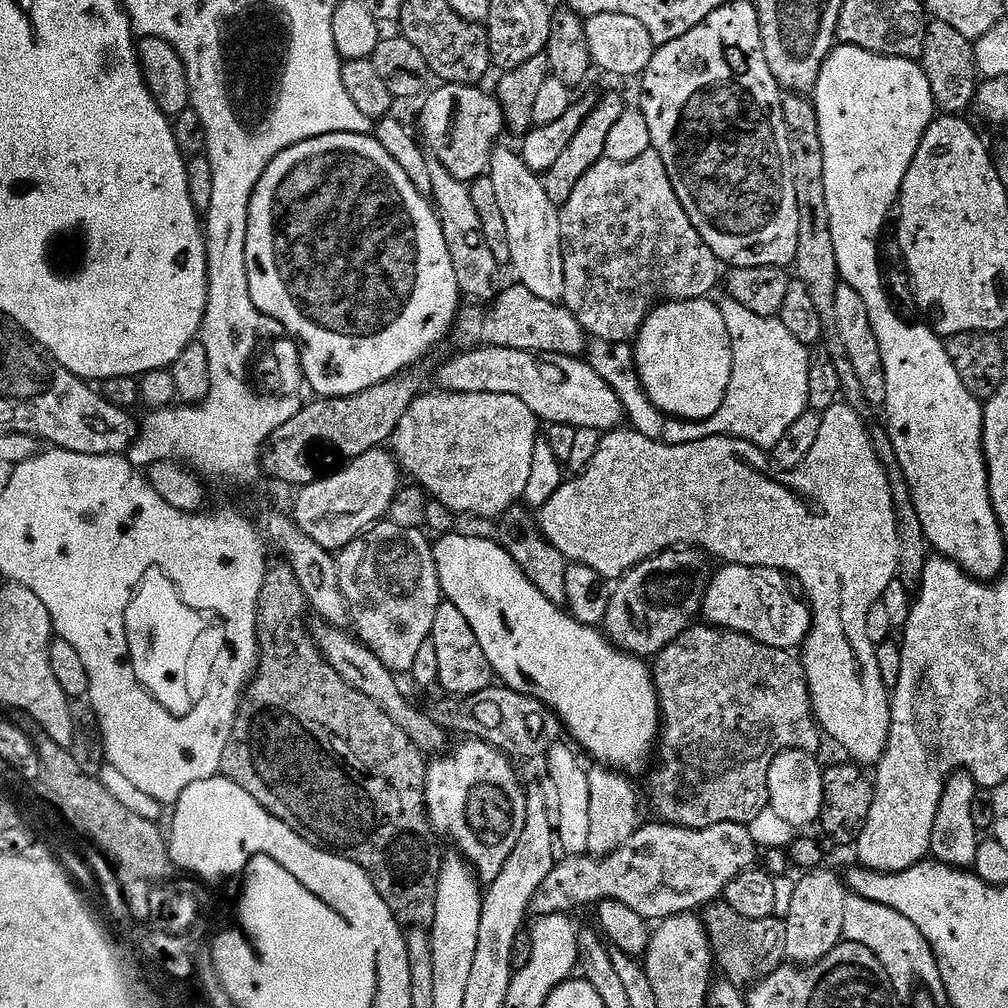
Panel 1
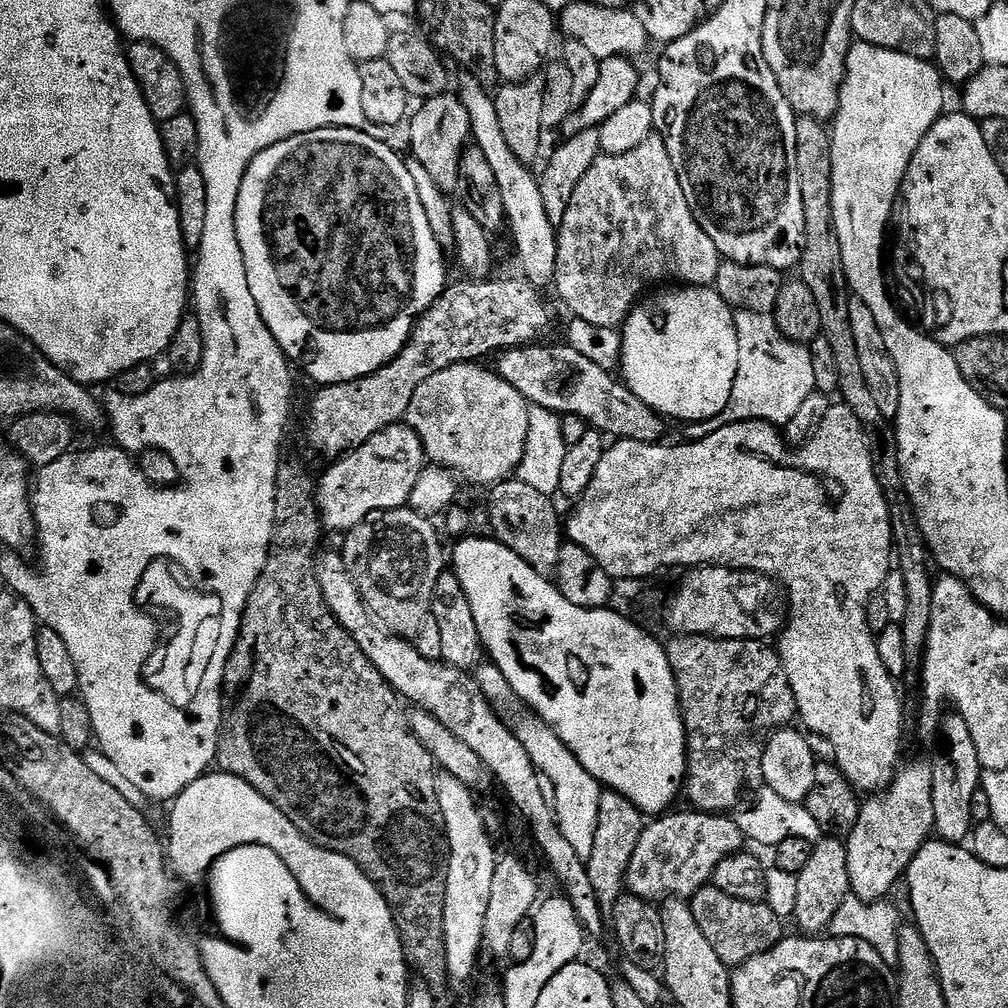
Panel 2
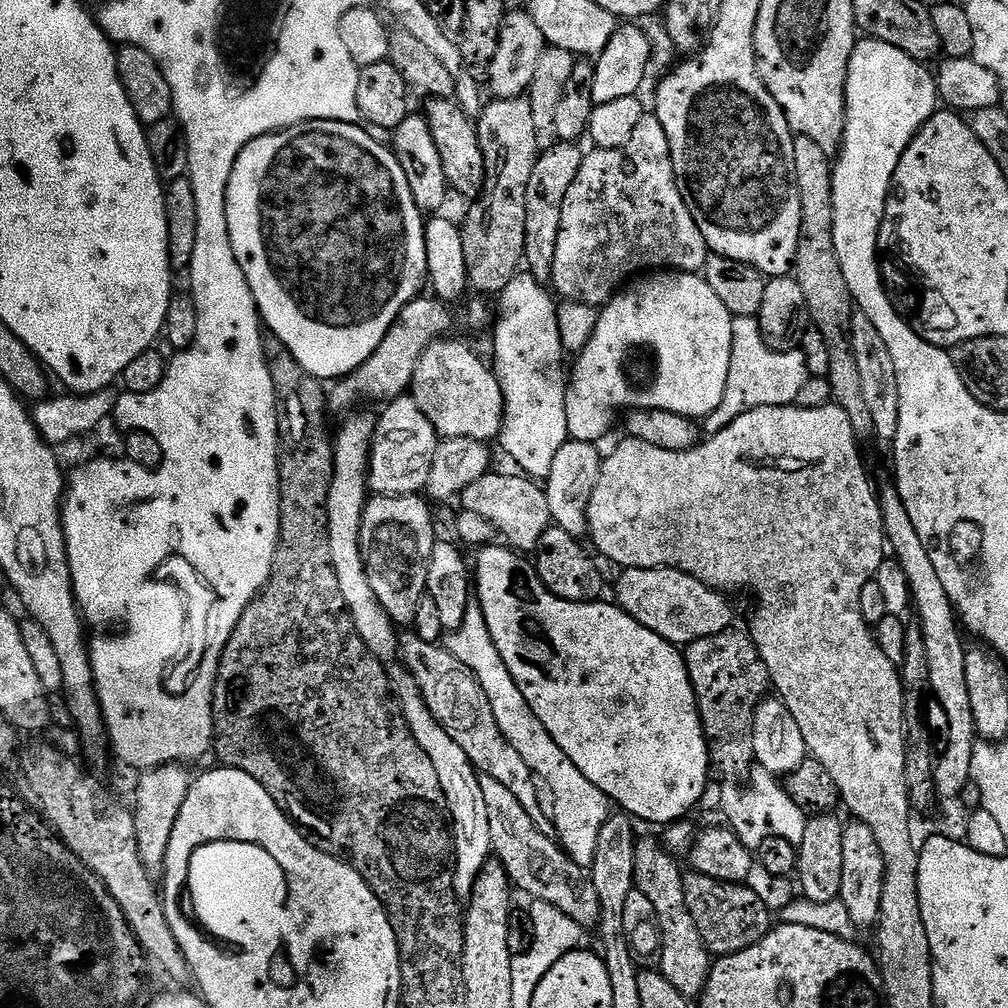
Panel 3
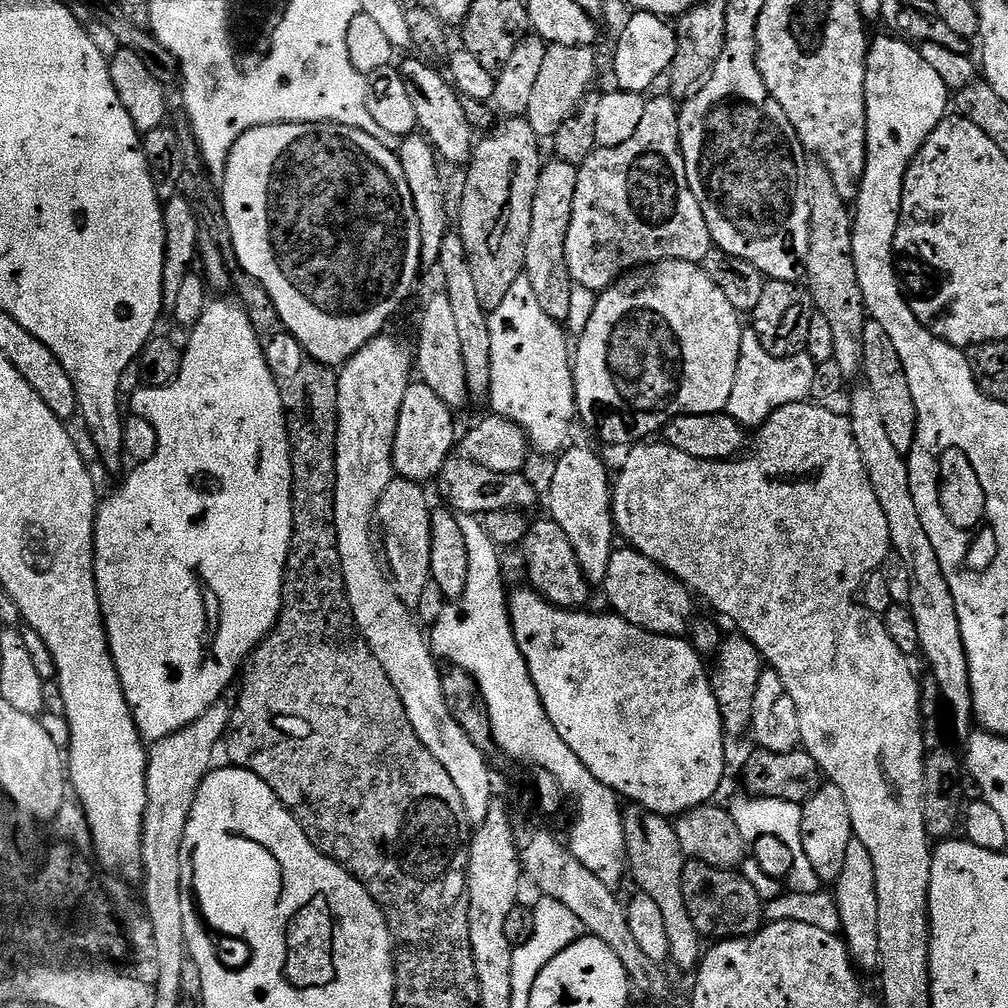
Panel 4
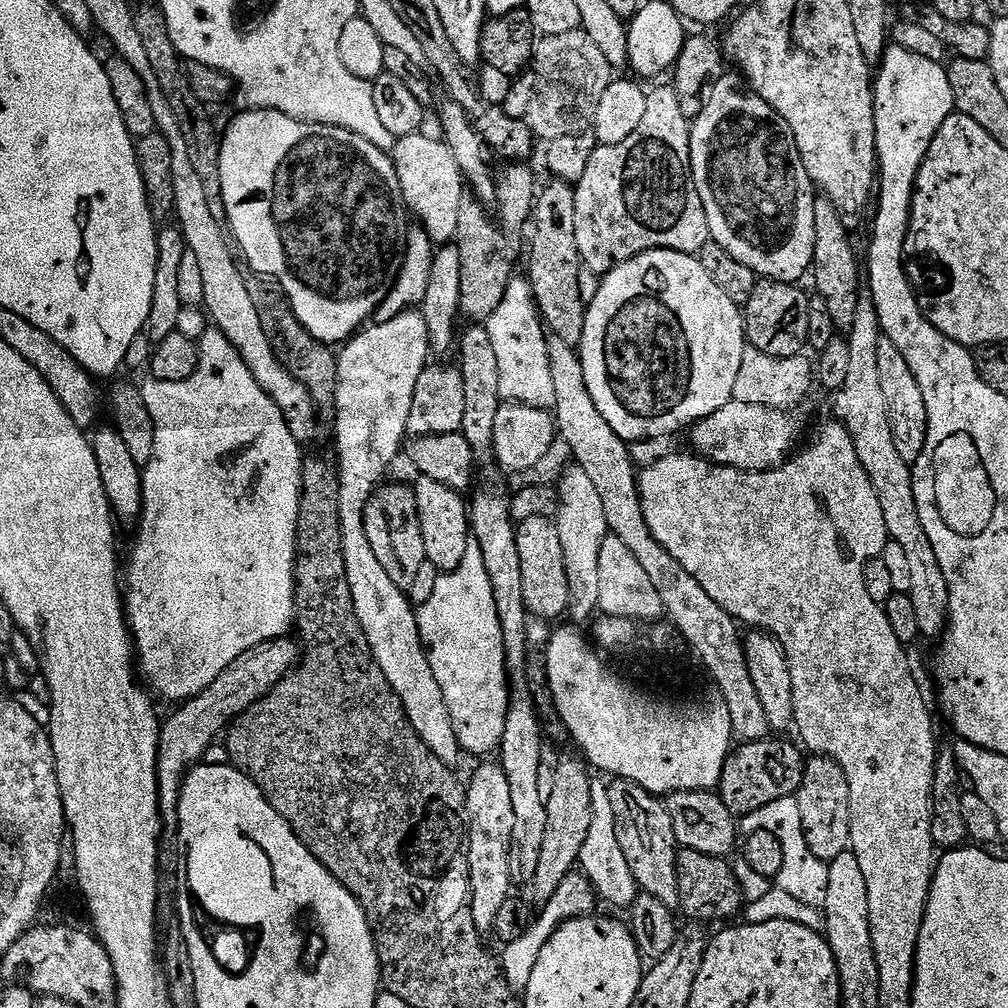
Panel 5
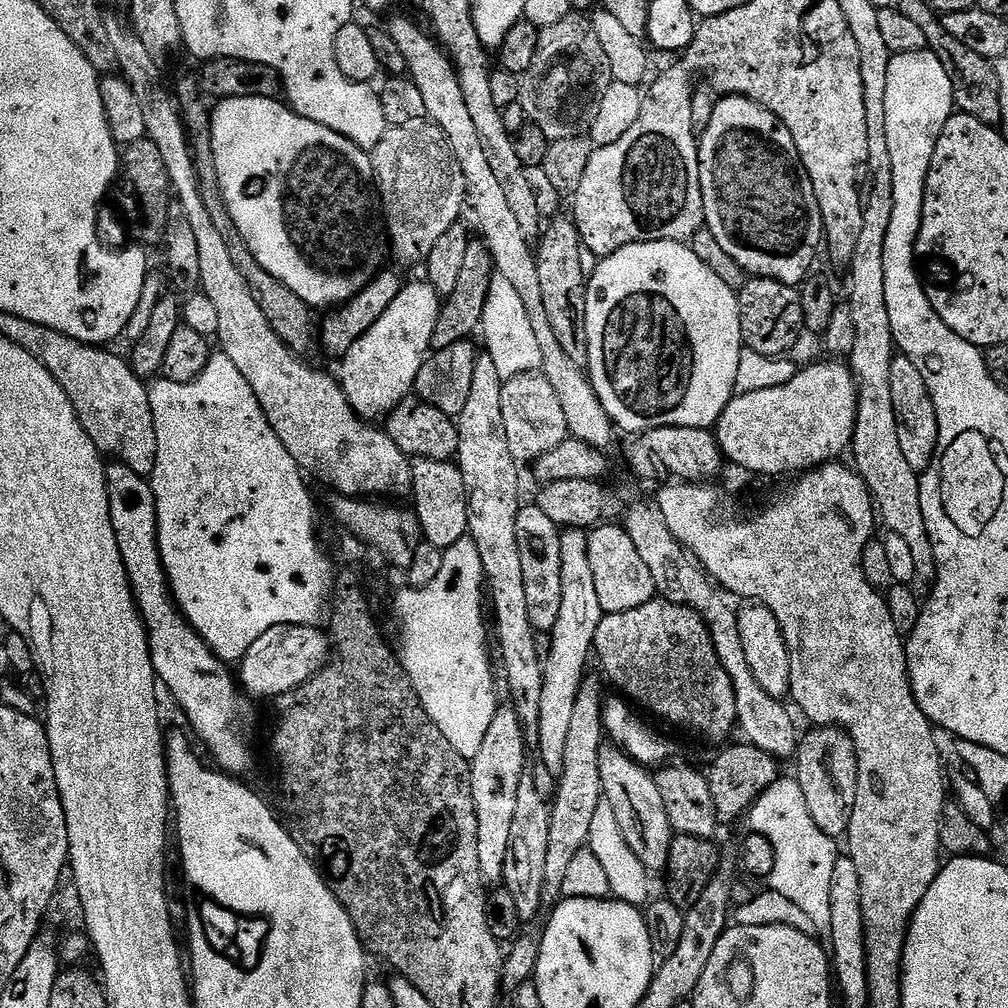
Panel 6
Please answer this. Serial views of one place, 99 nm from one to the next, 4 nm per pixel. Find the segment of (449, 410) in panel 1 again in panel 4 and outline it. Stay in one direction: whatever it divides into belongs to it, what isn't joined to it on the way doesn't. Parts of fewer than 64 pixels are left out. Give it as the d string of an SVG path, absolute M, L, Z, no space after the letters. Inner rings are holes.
M443 294L432 296L424 308L424 317L420 320L420 333L416 336L416 344L414 343L414 368L422 383L430 386L430 390L434 390L434 394L438 394L438 398L442 398L442 402L446 402L449 408L459 410L464 403L469 403L466 366L462 366L462 345L458 339L456 319L450 310L450 298L448 296Z

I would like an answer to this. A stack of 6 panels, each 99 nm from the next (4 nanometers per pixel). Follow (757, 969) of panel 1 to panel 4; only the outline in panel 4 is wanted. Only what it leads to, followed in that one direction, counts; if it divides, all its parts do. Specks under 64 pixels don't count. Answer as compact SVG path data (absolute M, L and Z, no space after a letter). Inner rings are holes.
M688 860L682 870L682 898L701 937L719 942L737 936L753 936L765 923L764 906L758 893L739 871L706 866Z

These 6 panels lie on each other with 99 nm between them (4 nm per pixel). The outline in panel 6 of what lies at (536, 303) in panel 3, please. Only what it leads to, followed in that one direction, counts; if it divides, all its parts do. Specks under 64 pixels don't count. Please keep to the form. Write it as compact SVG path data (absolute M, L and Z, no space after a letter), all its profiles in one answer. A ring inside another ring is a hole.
M493 275L490 294L486 296L483 336L484 344L488 347L485 348L486 355L494 358L494 366L504 381L527 372L535 372L542 366L542 346L538 346L534 330L530 327L530 317L526 314L526 306L518 290L514 290L510 278Z

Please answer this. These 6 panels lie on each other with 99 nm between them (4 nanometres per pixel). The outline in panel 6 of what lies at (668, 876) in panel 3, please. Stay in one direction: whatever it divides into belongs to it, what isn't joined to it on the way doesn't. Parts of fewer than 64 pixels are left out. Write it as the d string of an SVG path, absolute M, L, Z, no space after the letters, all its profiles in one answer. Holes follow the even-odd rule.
M608 742L601 747L598 754L598 770L602 770L603 799L606 808L612 811L616 824L620 827L619 839L636 856L638 862L648 869L649 873L663 873L668 867L668 855L672 845L672 823L666 814L666 805L656 785L655 775L645 765L630 758L623 748Z

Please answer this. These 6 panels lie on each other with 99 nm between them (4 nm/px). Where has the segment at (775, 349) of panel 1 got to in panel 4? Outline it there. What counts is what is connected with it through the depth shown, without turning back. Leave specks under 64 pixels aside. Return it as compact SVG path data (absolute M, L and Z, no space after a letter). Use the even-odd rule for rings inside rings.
M745 330L740 339L738 370L734 374L734 390L730 390L727 415L734 417L745 429L752 430L768 420L770 414L774 414L774 410L778 410L782 406L807 401L812 395L816 365L817 363L808 356L806 351L800 352L797 356L787 356L786 358L772 356L762 346L762 342L757 338L755 332Z

